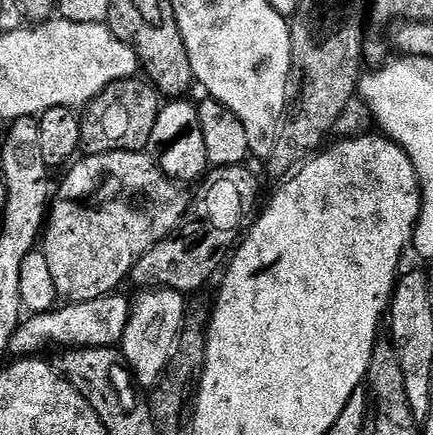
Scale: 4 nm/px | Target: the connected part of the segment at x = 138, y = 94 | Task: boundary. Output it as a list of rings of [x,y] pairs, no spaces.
[[[135,76],[113,82],[89,102],[81,115],[81,149],[87,155],[147,149],[159,109],[160,95],[149,81]]]

